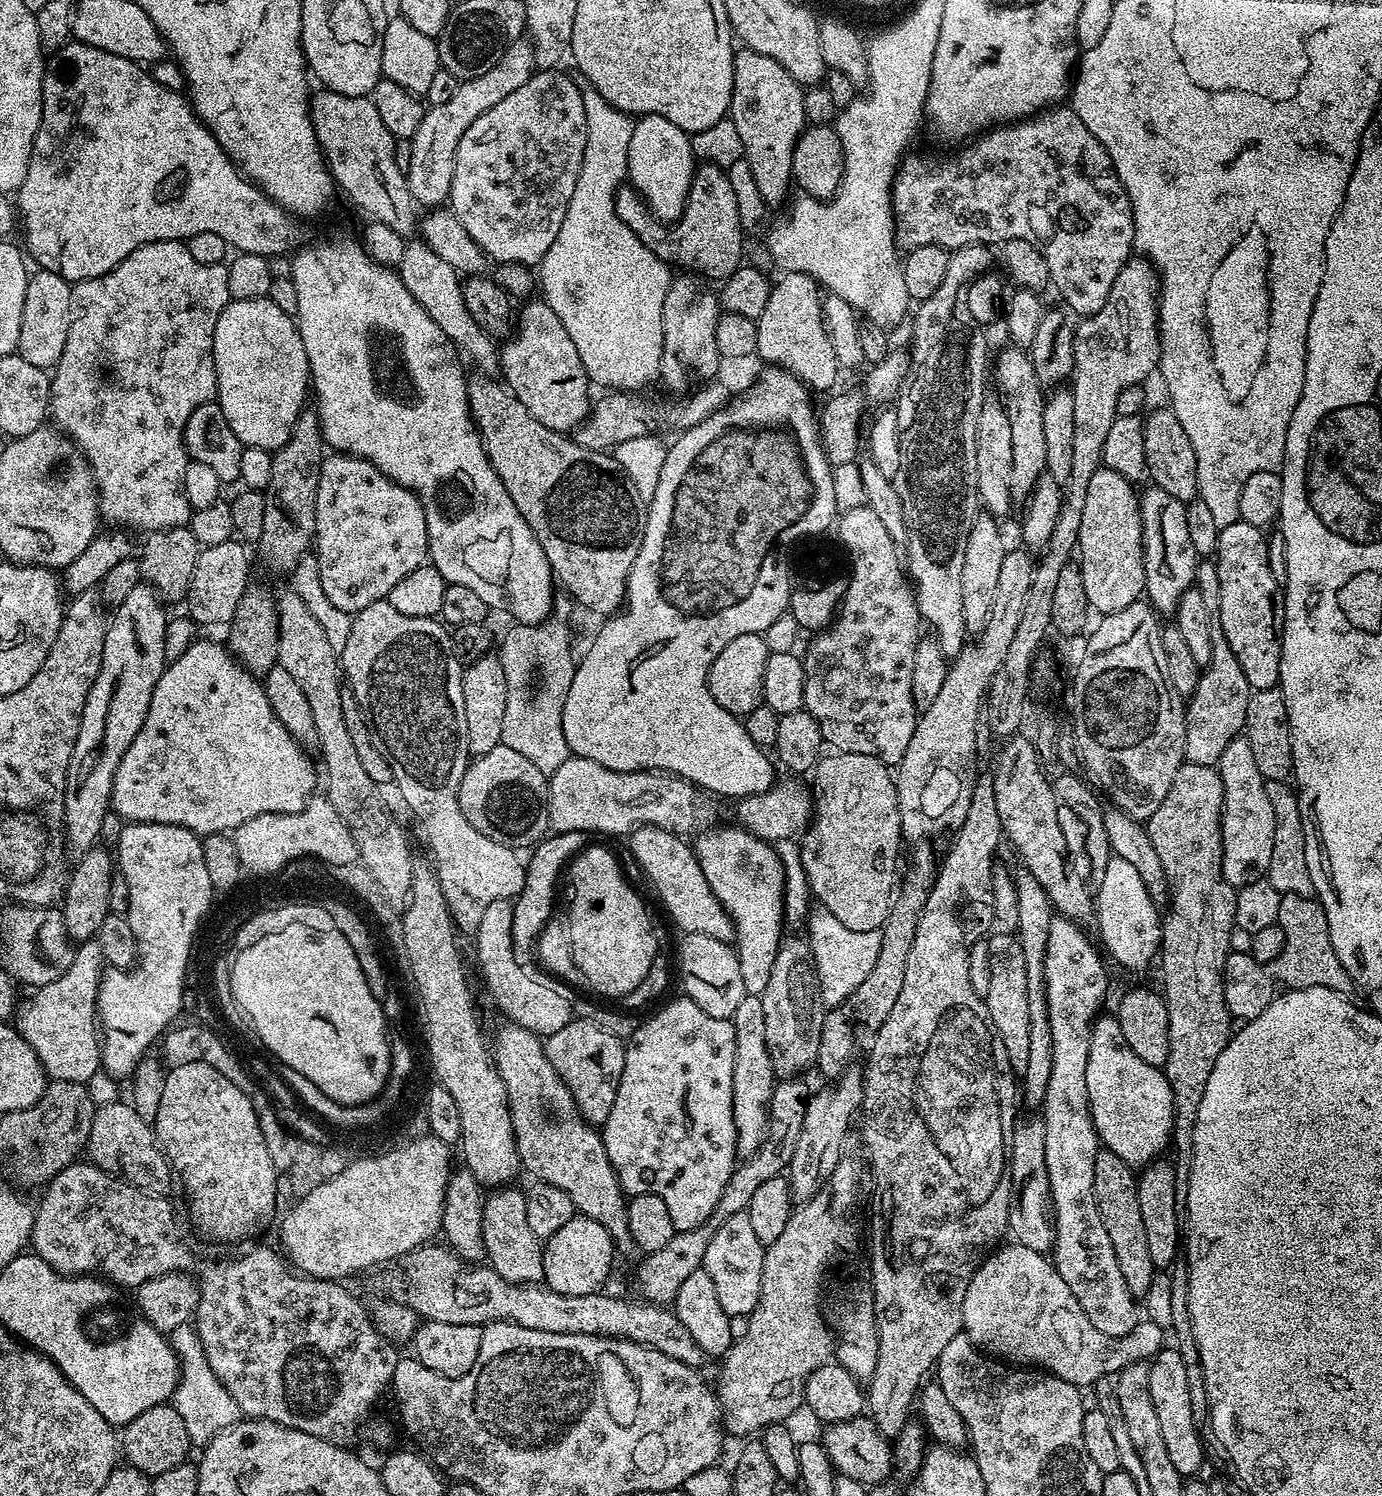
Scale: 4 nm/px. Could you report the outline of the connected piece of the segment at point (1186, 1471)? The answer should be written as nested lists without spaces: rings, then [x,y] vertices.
[[[1164,1346],[1148,1364],[1150,1370],[1150,1398],[1154,1402],[1154,1411],[1158,1414],[1158,1423],[1162,1429],[1162,1438],[1174,1470],[1185,1478],[1192,1478],[1204,1464],[1206,1445],[1194,1430],[1194,1413],[1190,1406],[1190,1382],[1186,1378],[1186,1365],[1182,1363],[1182,1354],[1175,1346]]]

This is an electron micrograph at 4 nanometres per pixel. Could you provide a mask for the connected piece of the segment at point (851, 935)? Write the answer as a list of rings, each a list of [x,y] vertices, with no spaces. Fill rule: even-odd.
[[[813,903],[808,910],[806,939],[812,947],[825,1009],[837,1008],[843,1000],[850,998],[850,994],[854,994],[854,990],[858,990],[861,982],[866,982],[882,947],[880,929],[850,930],[850,926],[842,926],[842,922],[838,922],[838,918],[834,918],[826,906],[817,903]]]

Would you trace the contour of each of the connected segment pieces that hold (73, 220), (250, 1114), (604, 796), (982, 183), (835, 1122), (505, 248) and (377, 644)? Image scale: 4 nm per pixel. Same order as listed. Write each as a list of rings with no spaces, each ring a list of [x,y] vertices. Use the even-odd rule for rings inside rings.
[[[69,42],[51,53],[47,61],[42,98],[44,99],[42,122],[34,138],[30,166],[19,192],[14,196],[22,232],[24,228],[25,245],[23,244],[23,247],[31,259],[33,256],[37,260],[40,268],[50,270],[54,274],[62,274],[62,278],[66,278],[69,282],[89,280],[114,270],[118,262],[122,262],[130,253],[142,246],[159,240],[186,242],[194,234],[206,234],[207,232],[218,234],[218,238],[225,240],[229,249],[237,253],[258,254],[269,258],[280,256],[283,252],[291,253],[301,243],[299,242],[300,232],[296,229],[297,217],[293,213],[284,211],[283,206],[275,204],[265,192],[260,191],[255,184],[245,179],[240,169],[222,150],[220,143],[210,134],[203,120],[198,119],[191,103],[181,93],[166,90],[166,86],[162,86],[162,82],[154,79],[147,67],[136,64],[130,58],[118,58],[118,54],[106,54],[106,50],[98,50],[98,46]]]
[[[206,1062],[179,1063],[165,1078],[154,1123],[156,1141],[172,1163],[175,1179],[184,1183],[191,1227],[208,1240],[244,1240],[254,1235],[278,1204],[278,1173],[274,1162],[270,1162],[270,1150],[266,1150],[266,1138],[262,1138],[262,1126],[258,1126],[258,1114],[254,1114],[252,1101],[247,1091],[234,1086],[226,1074]]]
[[[569,755],[558,770],[548,776],[548,826],[552,832],[569,832],[582,830],[604,836],[627,837],[635,828],[644,824],[658,826],[662,830],[672,832],[676,836],[685,838],[695,837],[701,832],[707,832],[717,823],[716,808],[712,805],[713,797],[699,789],[688,780],[680,776],[673,776],[671,772],[619,772],[610,770],[606,766],[598,766],[590,758]]]
[[[1053,106],[1037,112],[1035,116],[1029,116],[1010,124],[1002,124],[985,131],[961,148],[964,148],[961,152],[956,152],[953,156],[938,161],[937,164],[932,164],[932,160],[928,156],[908,154],[901,159],[900,166],[896,170],[896,178],[892,181],[892,219],[894,221],[894,239],[897,245],[901,249],[911,250],[918,246],[937,244],[943,248],[955,250],[971,244],[1000,246],[1005,240],[1024,239],[1026,242],[1032,243],[1045,259],[1051,287],[1056,287],[1060,291],[1061,298],[1068,303],[1067,311],[1069,313],[1077,312],[1077,317],[1080,318],[1098,314],[1098,310],[1102,310],[1102,306],[1106,306],[1106,298],[1110,294],[1110,286],[1114,286],[1114,278],[1118,278],[1122,266],[1133,255],[1136,242],[1130,198],[1114,170],[1110,154],[1106,154],[1102,142],[1098,142],[1098,138],[1094,138],[1094,134],[1090,134],[1090,130],[1082,122],[1082,118],[1078,118],[1078,114],[1071,106]]]
[[[849,1066],[844,1072],[835,1077],[829,1088],[813,1095],[806,1106],[806,1118],[802,1118],[802,1134],[798,1134],[798,1146],[794,1146],[794,1158],[786,1173],[788,1185],[792,1187],[793,1201],[803,1202],[818,1194],[821,1184],[830,1178],[834,1166],[838,1166],[841,1156],[845,1155],[844,1139],[848,1136],[848,1127],[852,1124],[852,1115],[861,1111],[864,1102],[864,1073],[859,1067]]]
[[[537,70],[524,85],[518,86],[511,94],[506,94],[498,106],[490,106],[474,122],[470,122],[470,130],[462,134],[462,142],[458,142],[458,154],[454,162],[454,182],[450,186],[450,210],[466,226],[466,234],[474,238],[474,242],[497,265],[522,264],[525,266],[539,265],[540,260],[550,250],[554,238],[558,238],[558,229],[562,227],[562,218],[566,218],[566,210],[570,206],[570,194],[574,194],[574,186],[578,183],[578,170],[582,170],[582,154],[586,154],[586,106],[582,106],[582,94],[579,83],[571,80],[561,70]]]
[[[379,600],[370,606],[366,606],[366,610],[353,615],[350,638],[346,641],[344,649],[338,654],[338,663],[342,669],[342,676],[346,681],[347,688],[352,691],[362,714],[368,719],[368,728],[372,732],[373,740],[380,747],[380,751],[383,752],[386,762],[390,766],[394,788],[400,791],[405,806],[416,815],[421,830],[428,835],[428,848],[432,851],[433,858],[431,857],[431,859],[434,861],[436,877],[442,886],[442,894],[446,898],[448,909],[452,915],[452,923],[461,933],[475,934],[478,930],[478,922],[482,922],[482,913],[489,908],[490,902],[512,900],[522,890],[526,864],[523,859],[519,860],[516,857],[519,856],[517,849],[506,846],[502,842],[494,842],[494,838],[486,838],[486,834],[474,830],[474,826],[470,826],[470,822],[466,822],[466,814],[462,814],[460,809],[458,790],[468,769],[470,757],[468,743],[466,742],[466,706],[462,702],[462,678],[464,677],[465,665],[461,664],[460,659],[454,654],[451,631],[439,619],[410,618],[410,614],[401,614],[400,611],[394,610],[394,606],[390,606],[387,600]]]

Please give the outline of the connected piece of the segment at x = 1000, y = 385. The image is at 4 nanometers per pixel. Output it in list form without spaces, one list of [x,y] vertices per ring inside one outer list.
[[[1005,347],[997,356],[1000,357],[994,360],[994,384],[996,380],[996,388],[1001,392],[999,395],[1010,418],[1010,443],[1014,446],[1008,495],[1013,501],[1024,502],[1034,490],[1038,478],[1046,472],[1046,437],[1042,423],[1046,392],[1034,374],[1031,355],[1023,347]]]

